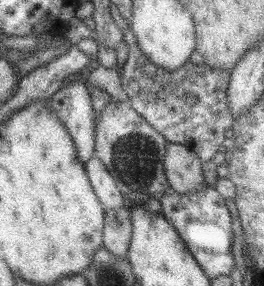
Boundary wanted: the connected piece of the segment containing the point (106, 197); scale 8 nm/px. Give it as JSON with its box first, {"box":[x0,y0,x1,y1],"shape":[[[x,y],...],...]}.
{"box":[84,156,126,210],"shape":[[[96,156],[90,157],[84,162],[84,171],[88,177],[88,182],[94,191],[98,201],[102,203],[103,210],[115,210],[126,206],[122,193],[114,185],[112,175],[106,171],[104,163]]]}

